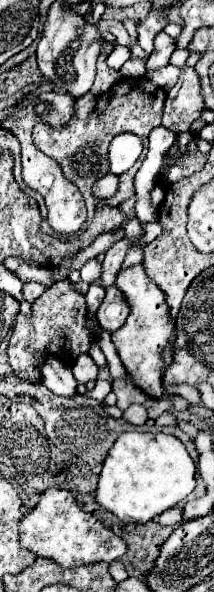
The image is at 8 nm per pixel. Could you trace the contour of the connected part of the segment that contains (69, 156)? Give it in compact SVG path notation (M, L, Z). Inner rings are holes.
M148 77L122 79L108 93L102 93L96 99L96 107L86 121L72 117L72 121L68 121L68 127L56 129L43 122L39 122L34 127L34 142L36 144L37 139L40 139L40 151L57 161L64 171L64 176L72 183L76 183L80 193L84 195L88 219L94 217L94 209L98 205L98 199L92 197L92 185L100 177L104 177L110 169L110 163L108 163L110 141L116 135L126 133L130 129L132 133L142 137L146 143L150 131L162 123L164 101L166 101L166 91L160 89L158 85L152 85L152 81L148 81ZM142 89L150 89L150 91L144 93ZM80 125L92 125L92 133L86 133L86 129Z

